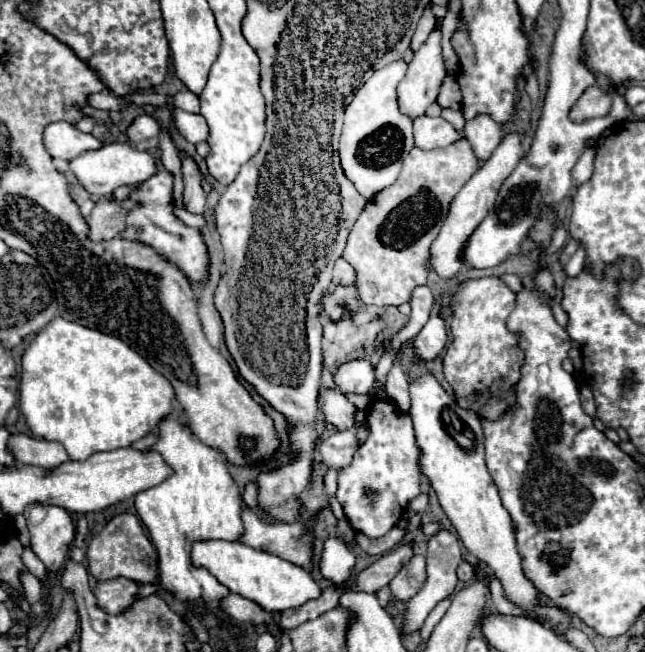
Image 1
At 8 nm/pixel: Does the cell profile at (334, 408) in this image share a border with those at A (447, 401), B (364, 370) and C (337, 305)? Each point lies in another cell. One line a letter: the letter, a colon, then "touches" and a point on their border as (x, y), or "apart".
A: apart
B: touches (340, 391)
C: apart

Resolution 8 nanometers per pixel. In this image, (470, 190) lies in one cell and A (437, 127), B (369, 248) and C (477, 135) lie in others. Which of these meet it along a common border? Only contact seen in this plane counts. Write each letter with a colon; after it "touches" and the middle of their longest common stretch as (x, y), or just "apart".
A: apart
B: touches (447, 214)
C: touches (492, 152)

